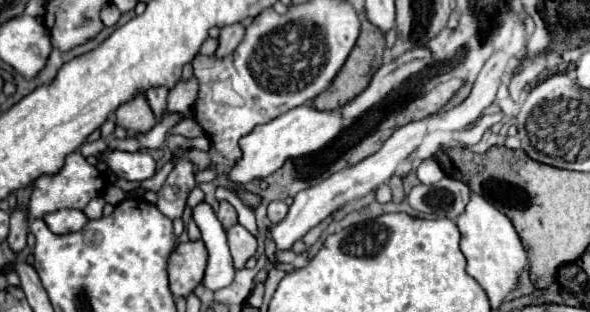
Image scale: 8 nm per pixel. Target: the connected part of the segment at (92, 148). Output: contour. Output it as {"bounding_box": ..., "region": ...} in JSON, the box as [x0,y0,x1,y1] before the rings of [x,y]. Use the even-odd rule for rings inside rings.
{"bounding_box":[79,140,107,158],"region":[[[97,140],[97,142],[85,142],[81,148],[79,148],[79,152],[87,158],[87,156],[97,156],[101,150],[105,150],[107,148],[107,144],[105,144],[105,140]]]}

